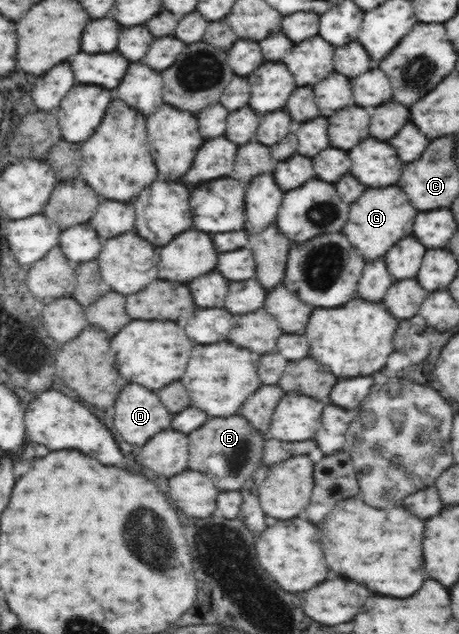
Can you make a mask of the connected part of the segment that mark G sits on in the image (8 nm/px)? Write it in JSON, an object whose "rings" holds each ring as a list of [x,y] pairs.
{"rings":[[[398,186],[372,188],[364,192],[352,206],[350,218],[344,226],[344,234],[352,246],[356,246],[366,260],[384,256],[400,238],[412,234],[412,224],[416,218],[416,208],[410,204],[406,194]]]}

